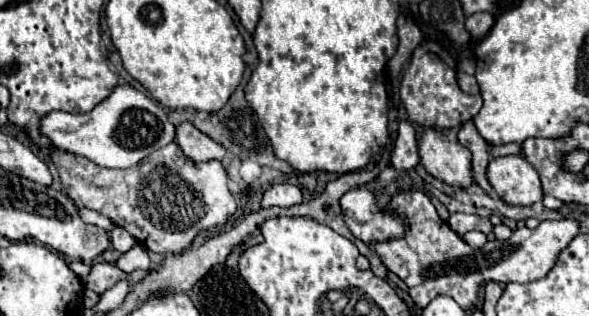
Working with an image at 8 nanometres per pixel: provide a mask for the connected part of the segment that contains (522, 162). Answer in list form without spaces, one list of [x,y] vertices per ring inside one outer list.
[[[523,155],[491,159],[487,179],[497,195],[511,205],[533,205],[543,197],[539,173]]]

